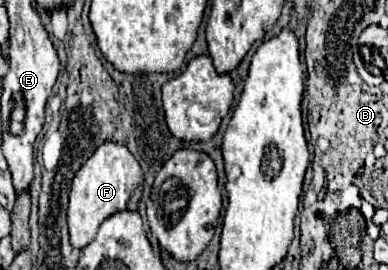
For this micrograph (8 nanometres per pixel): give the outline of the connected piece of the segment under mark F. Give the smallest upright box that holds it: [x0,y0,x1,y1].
[68,141,144,249]

